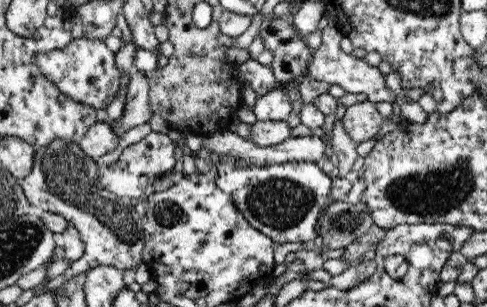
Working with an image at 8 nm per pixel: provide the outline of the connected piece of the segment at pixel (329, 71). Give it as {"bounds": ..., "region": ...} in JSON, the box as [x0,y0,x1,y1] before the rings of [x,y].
{"bounds":[307,19,396,104],"region":[[[330,19],[327,26],[321,30],[321,43],[313,52],[313,56],[307,71],[314,79],[326,81],[332,85],[340,85],[348,93],[364,93],[367,99],[376,104],[379,101],[394,103],[396,101],[396,93],[394,93],[386,83],[386,75],[378,66],[372,66],[364,60],[364,58],[356,58],[352,54],[346,54],[340,47],[341,33],[336,27],[335,21]]]}

